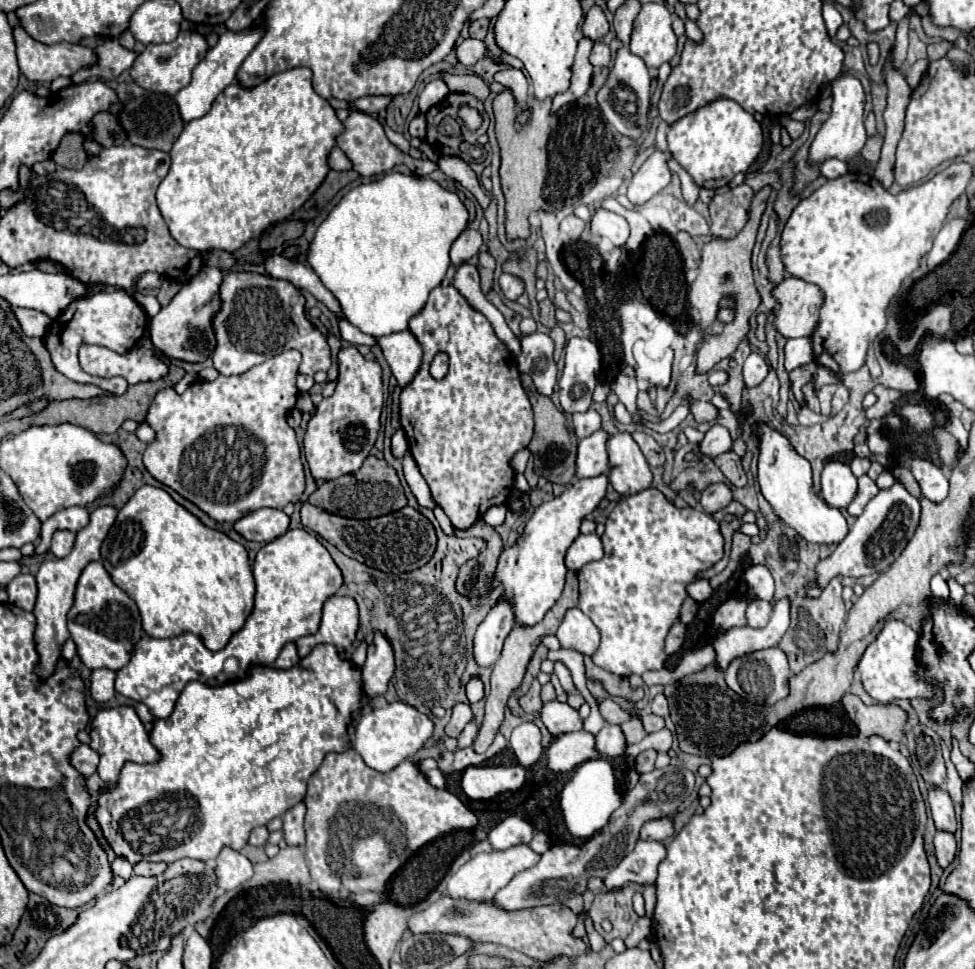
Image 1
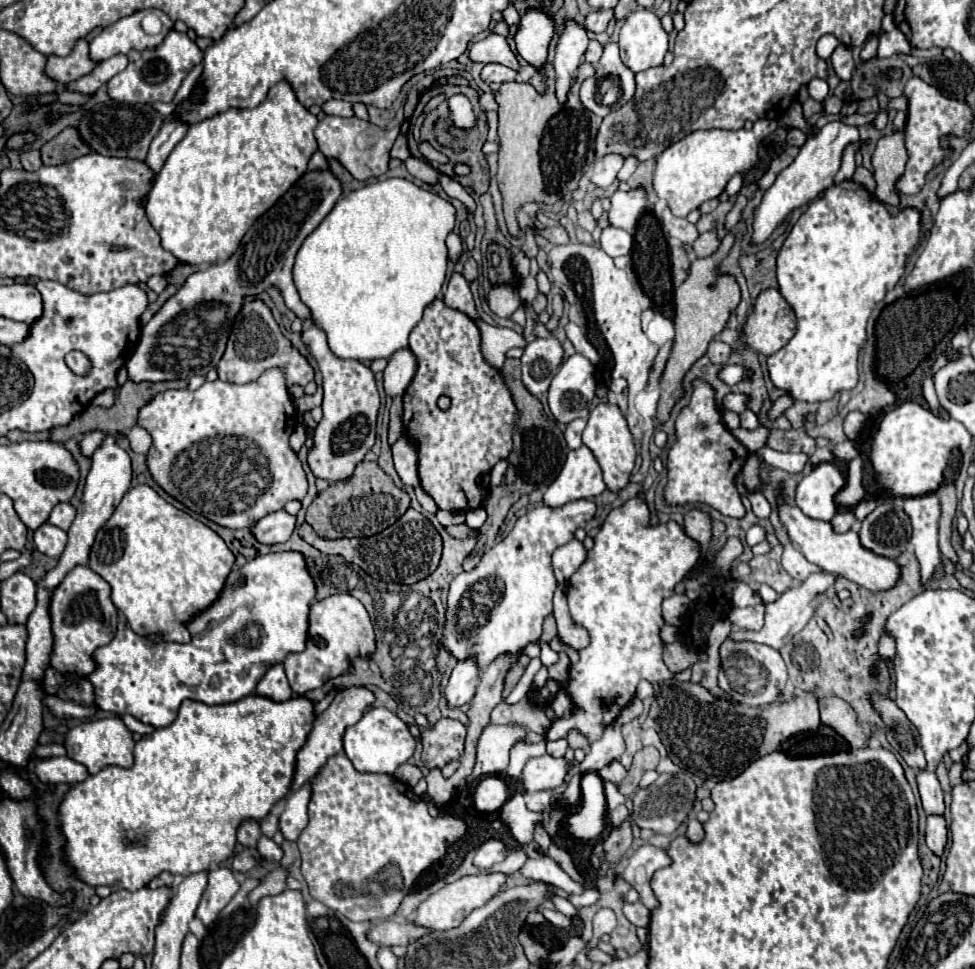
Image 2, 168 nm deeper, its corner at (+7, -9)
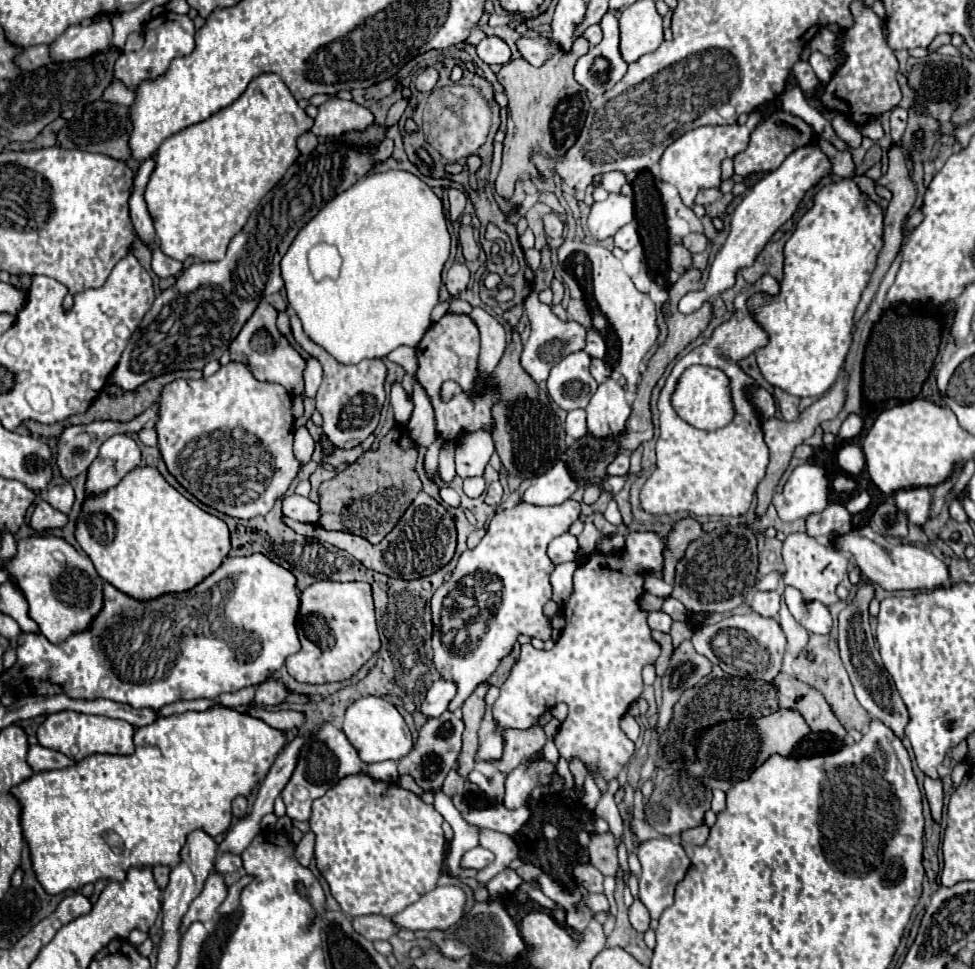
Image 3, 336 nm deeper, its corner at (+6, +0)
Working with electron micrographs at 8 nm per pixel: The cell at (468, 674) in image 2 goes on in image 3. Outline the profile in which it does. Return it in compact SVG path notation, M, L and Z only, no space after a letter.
M438 680L432 684L432 688L428 690L426 698L420 704L420 714L426 718L438 718L440 714L446 712L448 702L454 698L456 694L456 686L452 682L446 680Z

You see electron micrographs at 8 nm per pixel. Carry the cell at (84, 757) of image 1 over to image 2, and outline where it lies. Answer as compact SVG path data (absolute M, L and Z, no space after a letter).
M55 757L37 761L35 773L43 783L81 783L89 777L85 765L69 759L69 757Z

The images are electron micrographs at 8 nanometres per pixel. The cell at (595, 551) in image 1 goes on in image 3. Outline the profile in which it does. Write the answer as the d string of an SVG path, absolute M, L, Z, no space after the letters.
M566 532L566 534L554 538L554 540L548 544L548 558L550 558L554 564L572 562L572 560L576 560L576 550L578 550L576 538Z

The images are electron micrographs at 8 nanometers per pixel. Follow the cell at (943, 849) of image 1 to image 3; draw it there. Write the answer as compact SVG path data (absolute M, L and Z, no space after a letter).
M924 778L924 792L926 792L926 798L930 802L930 808L932 808L932 816L936 822L940 822L940 816L942 816L942 780L940 778Z

